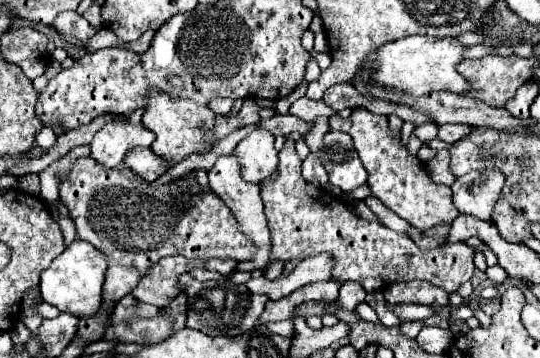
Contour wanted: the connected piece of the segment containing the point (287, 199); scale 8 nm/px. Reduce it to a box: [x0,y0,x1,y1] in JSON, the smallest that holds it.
[259,138,475,292]

